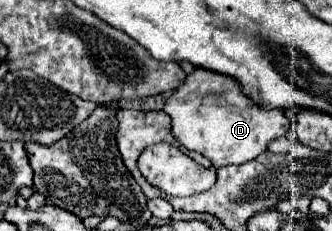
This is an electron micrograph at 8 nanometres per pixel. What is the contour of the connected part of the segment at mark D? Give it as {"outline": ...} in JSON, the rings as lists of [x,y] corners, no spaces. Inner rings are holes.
{"outline":[[[195,68],[195,72],[187,76],[185,84],[171,94],[163,110],[173,120],[173,136],[187,150],[195,150],[211,160],[215,170],[227,164],[243,164],[253,160],[267,150],[271,140],[281,138],[291,130],[291,122],[283,110],[261,110],[241,94],[241,86],[233,78],[199,68]],[[207,94],[229,94],[233,104],[205,106],[203,96]]]}

